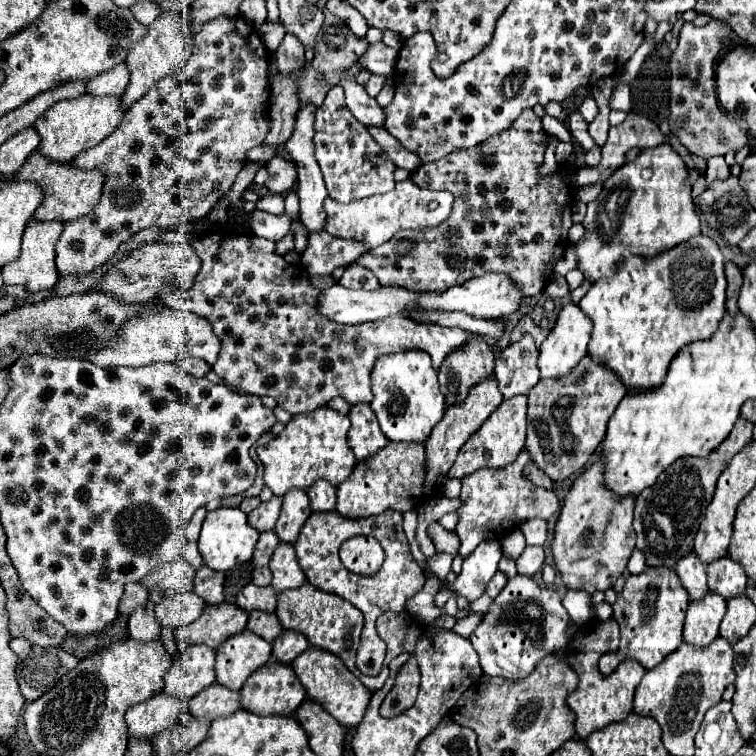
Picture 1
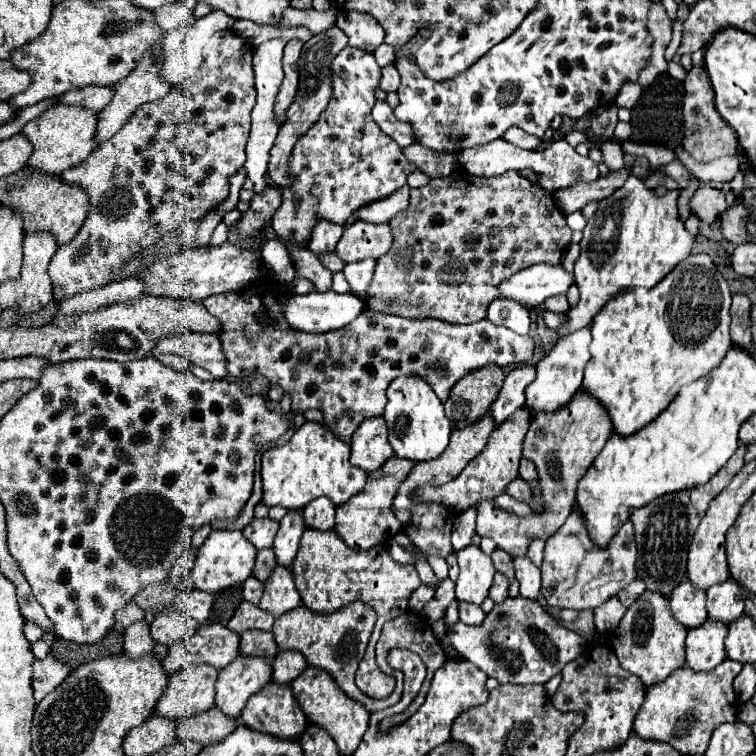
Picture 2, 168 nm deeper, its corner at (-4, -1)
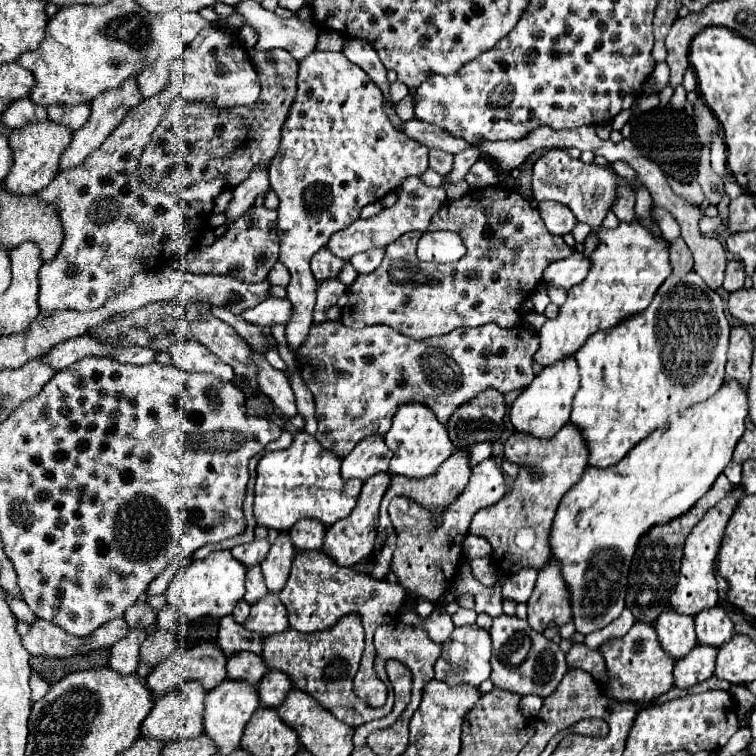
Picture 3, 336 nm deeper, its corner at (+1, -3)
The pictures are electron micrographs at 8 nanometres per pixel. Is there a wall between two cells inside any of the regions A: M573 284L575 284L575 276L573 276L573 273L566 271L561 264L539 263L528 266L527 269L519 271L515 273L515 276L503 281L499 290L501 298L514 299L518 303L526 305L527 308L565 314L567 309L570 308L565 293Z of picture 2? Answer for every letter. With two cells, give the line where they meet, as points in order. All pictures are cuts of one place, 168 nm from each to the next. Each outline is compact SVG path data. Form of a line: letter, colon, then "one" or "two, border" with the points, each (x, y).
A: two, border (564, 294), (560, 293), (548, 297), (538, 308)

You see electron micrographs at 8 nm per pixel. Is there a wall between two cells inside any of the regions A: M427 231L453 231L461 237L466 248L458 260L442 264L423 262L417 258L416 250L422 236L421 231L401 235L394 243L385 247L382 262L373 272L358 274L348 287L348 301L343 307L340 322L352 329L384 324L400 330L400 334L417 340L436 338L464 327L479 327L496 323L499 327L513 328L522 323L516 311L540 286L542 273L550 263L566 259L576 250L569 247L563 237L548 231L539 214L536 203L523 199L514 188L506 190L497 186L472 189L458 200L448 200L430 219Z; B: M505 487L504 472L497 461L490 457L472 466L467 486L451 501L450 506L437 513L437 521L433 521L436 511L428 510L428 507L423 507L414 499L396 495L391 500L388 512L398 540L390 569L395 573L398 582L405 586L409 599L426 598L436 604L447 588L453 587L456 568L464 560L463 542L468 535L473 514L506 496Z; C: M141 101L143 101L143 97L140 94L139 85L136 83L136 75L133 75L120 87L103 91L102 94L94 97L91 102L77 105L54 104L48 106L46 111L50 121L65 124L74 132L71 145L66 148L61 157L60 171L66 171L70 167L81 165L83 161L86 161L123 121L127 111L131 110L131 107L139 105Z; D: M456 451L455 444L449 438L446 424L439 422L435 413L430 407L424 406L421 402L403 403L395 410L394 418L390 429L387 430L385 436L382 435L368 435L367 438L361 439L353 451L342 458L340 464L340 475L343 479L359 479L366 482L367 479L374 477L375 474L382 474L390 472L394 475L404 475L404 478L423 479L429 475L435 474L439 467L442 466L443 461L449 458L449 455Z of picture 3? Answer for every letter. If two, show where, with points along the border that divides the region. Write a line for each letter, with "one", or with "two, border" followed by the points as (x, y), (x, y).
A: one
B: one
C: two, border (90, 102), (89, 115), (86, 121), (73, 131)
D: two, border (384, 436), (383, 441), (391, 452), (388, 464), (389, 471)

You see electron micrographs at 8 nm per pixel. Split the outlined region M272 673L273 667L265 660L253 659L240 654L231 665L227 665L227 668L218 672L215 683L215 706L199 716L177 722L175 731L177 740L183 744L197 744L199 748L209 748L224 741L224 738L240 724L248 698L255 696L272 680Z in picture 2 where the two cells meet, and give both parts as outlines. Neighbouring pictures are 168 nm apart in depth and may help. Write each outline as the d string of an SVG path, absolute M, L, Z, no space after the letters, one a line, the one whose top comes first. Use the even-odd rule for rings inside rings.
M240 654L231 665L227 665L227 668L218 672L215 683L215 706L228 718L240 721L248 698L255 696L272 680L272 673L273 667L271 667L271 664L267 664L265 660L253 659Z
M213 706L208 712L177 722L175 733L177 740L183 744L197 744L199 748L209 748L224 741L238 724L239 720L228 718Z

